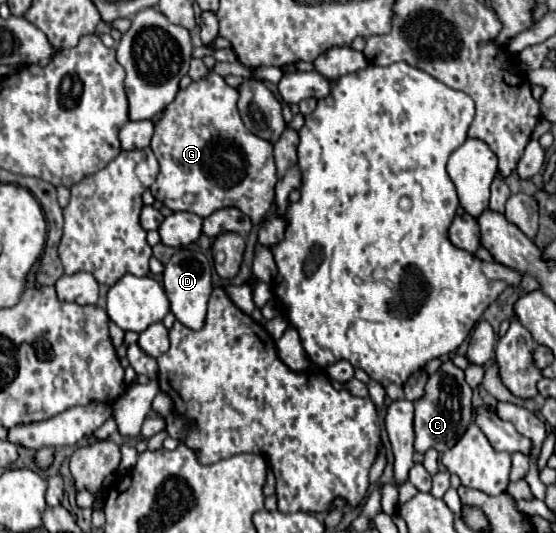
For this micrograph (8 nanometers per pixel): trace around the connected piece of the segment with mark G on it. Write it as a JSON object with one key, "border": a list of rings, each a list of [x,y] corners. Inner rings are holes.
{"border":[[[210,72],[180,90],[174,102],[164,108],[150,144],[160,162],[160,174],[150,190],[166,208],[174,212],[186,210],[206,218],[214,210],[236,206],[254,224],[266,218],[276,186],[274,148],[246,130],[236,102],[238,90],[230,88],[222,76]],[[188,194],[196,194],[194,204],[184,204],[184,196]]]}

